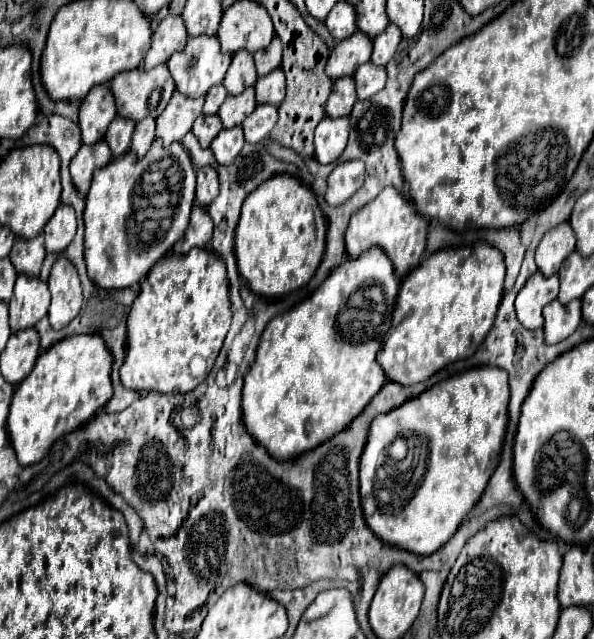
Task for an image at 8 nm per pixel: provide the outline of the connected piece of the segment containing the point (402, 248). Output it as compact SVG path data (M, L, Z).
M387 187L371 203L367 203L363 211L357 211L351 217L351 223L347 227L347 255L359 257L371 247L381 247L391 259L397 277L405 277L421 263L425 251L425 237L427 221L415 211L413 203L409 203L397 189Z

